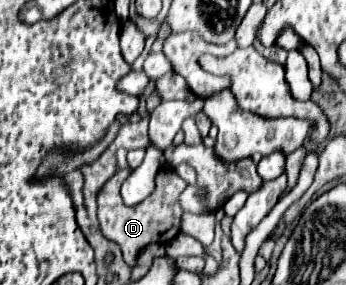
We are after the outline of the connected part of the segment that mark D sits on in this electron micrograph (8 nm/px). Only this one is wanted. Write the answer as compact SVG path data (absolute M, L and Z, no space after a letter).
M162 166L162 170L158 170L158 178L156 178L156 188L154 192L140 202L138 206L124 206L122 196L120 196L120 186L124 182L124 178L130 176L130 168L126 170L118 170L100 190L98 194L98 218L100 218L100 228L102 234L116 242L122 250L122 258L124 262L134 268L136 260L140 256L140 252L148 246L148 244L156 244L156 242L166 242L170 236L172 228L180 228L180 220L182 220L182 206L180 206L180 194L184 192L184 188L188 186L174 170L166 170L168 166Z

